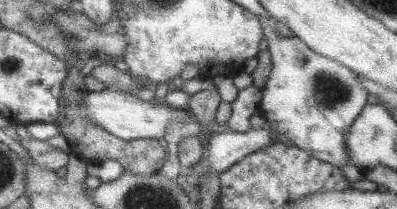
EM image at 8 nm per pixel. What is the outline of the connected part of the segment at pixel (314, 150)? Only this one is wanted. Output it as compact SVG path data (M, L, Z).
M258 17L258 19L261 30L263 30L263 37L267 42L267 50L271 56L271 71L269 71L269 76L261 88L262 96L257 103L257 111L262 114L274 132L283 135L309 155L337 167L349 164L346 151L344 151L345 135L348 135L353 119L367 104L368 95L362 84L357 81L357 75L354 75L347 67L309 50L309 47L306 47L305 43L297 37L279 35L272 18Z

